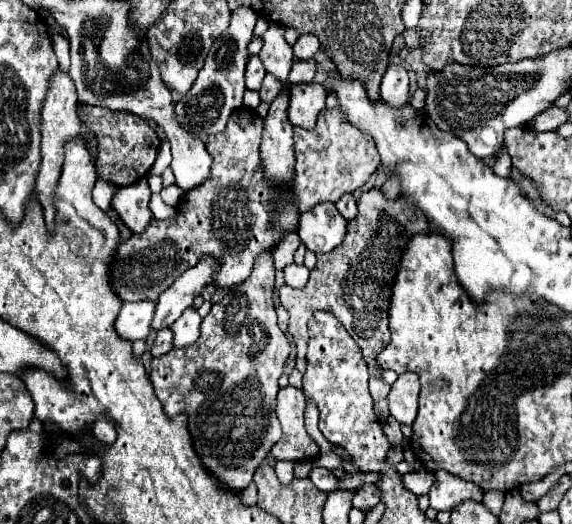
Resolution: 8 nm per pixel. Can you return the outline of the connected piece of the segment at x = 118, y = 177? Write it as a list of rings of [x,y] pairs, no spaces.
[[[78,105],[78,115],[82,123],[96,137],[96,149],[98,149],[96,169],[98,169],[100,179],[116,187],[126,187],[148,175],[150,167],[156,161],[160,139],[156,131],[152,131],[150,125],[142,117],[132,117],[132,113],[116,113],[112,109],[88,107],[88,105]]]

